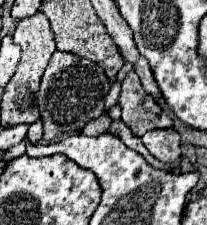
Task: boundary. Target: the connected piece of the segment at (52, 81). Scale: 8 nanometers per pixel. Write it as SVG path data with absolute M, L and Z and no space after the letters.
M56 50L50 58L50 64L42 76L42 84L38 90L38 108L44 124L44 140L60 140L64 136L82 132L82 128L90 120L104 114L104 96L108 94L108 90L110 80L98 64L86 58L78 58L72 52Z

